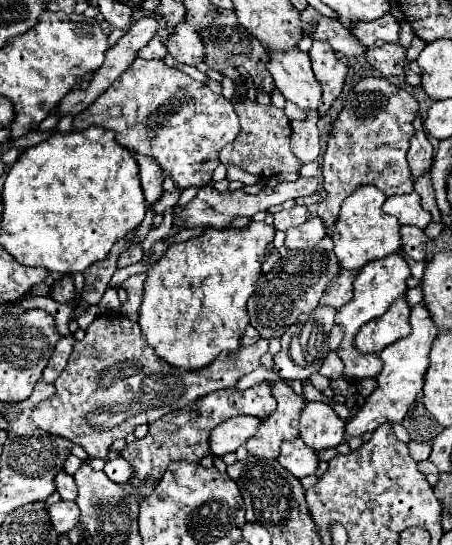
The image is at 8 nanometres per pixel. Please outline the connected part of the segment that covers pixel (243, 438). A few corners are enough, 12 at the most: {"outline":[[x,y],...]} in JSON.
{"outline":[[254,415],[230,417],[210,435],[218,457],[234,453],[260,427]]}

